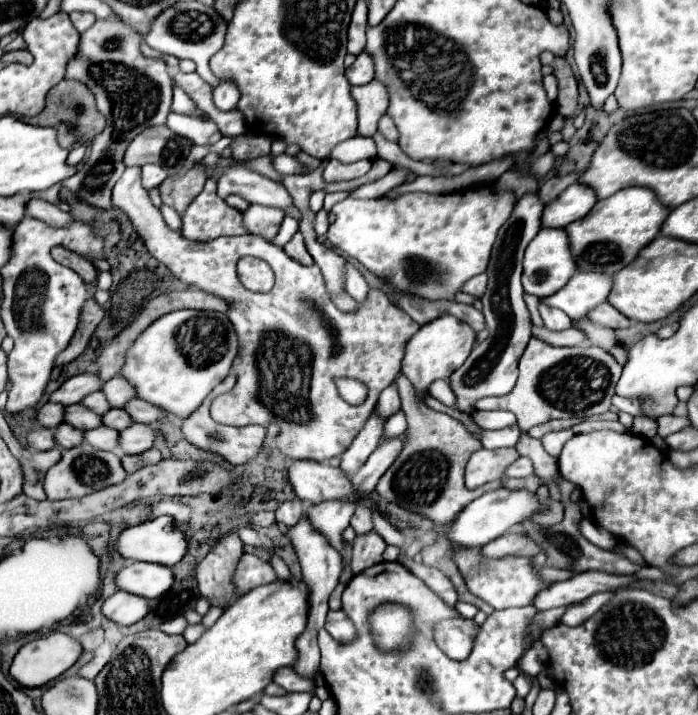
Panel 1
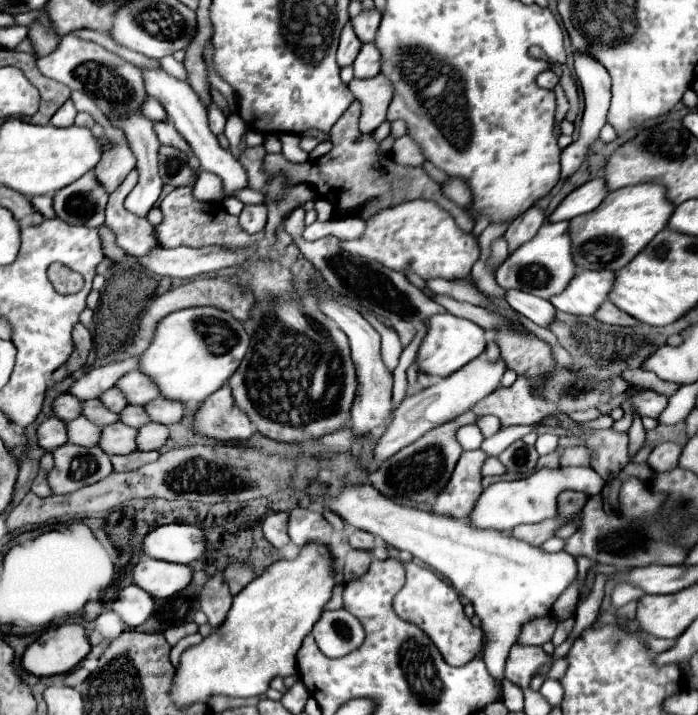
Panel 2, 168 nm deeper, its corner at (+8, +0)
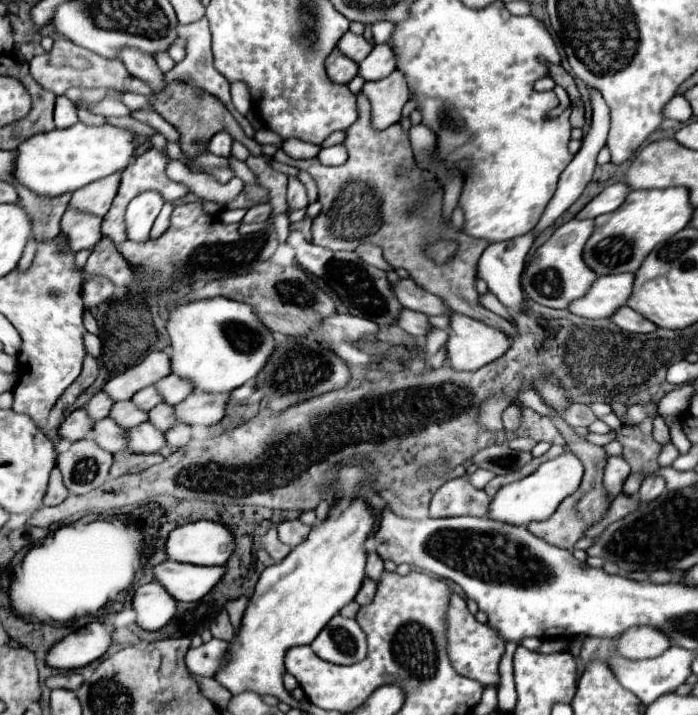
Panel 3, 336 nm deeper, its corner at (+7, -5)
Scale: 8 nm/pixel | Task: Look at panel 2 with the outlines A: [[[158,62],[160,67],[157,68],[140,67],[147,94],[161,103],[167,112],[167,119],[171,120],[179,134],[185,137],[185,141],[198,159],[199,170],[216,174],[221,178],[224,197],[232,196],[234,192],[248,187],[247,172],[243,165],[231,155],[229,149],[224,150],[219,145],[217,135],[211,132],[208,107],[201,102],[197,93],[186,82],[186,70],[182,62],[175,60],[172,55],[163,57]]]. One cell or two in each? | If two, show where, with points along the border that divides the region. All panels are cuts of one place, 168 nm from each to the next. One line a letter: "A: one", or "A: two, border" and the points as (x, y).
A: two, border (159, 67), (172, 75), (185, 81)

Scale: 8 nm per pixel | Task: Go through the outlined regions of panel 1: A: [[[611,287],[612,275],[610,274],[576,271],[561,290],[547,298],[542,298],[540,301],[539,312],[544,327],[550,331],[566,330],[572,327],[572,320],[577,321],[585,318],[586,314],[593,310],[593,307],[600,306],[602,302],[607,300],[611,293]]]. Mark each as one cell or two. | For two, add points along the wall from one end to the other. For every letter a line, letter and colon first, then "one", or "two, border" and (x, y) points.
A: two, border (541, 301), (551, 307), (557, 307), (571, 321)

